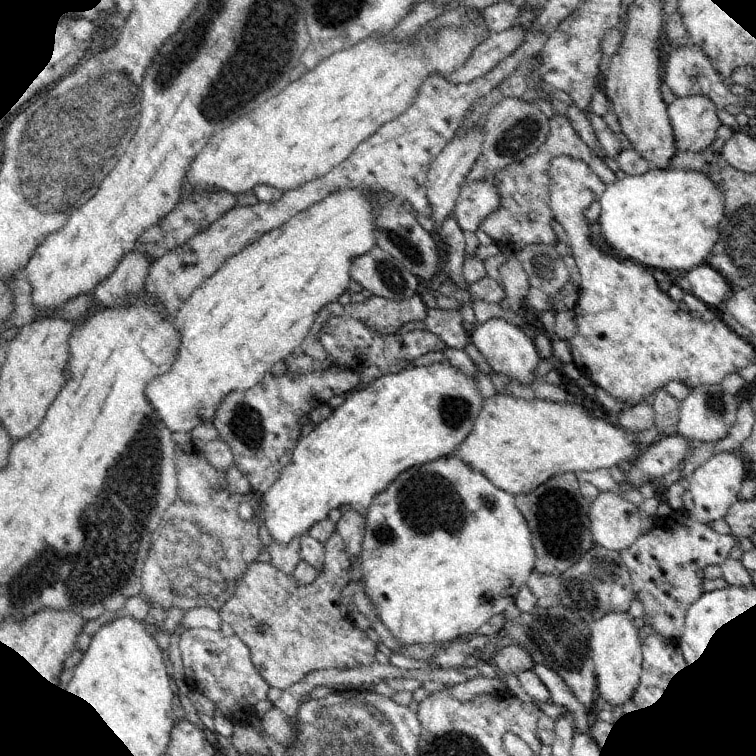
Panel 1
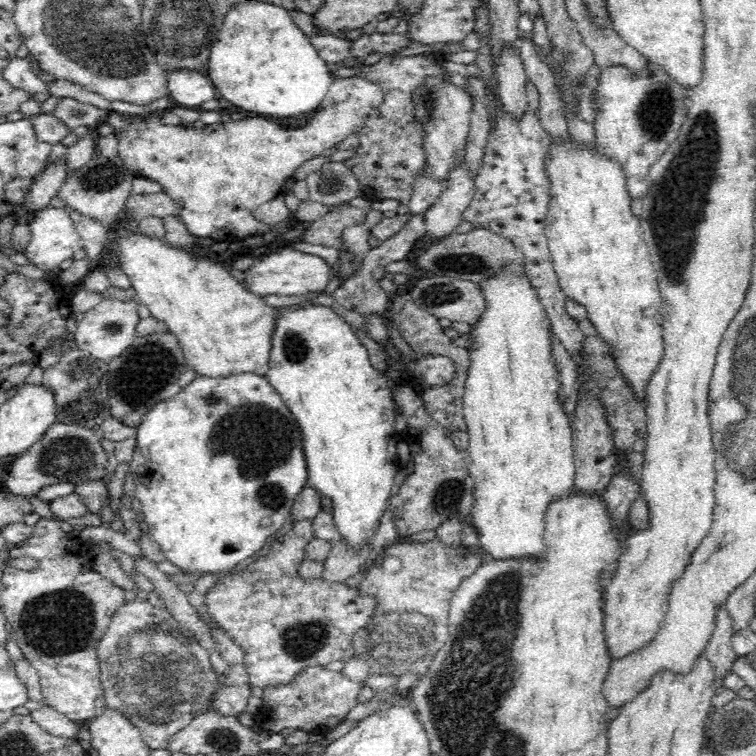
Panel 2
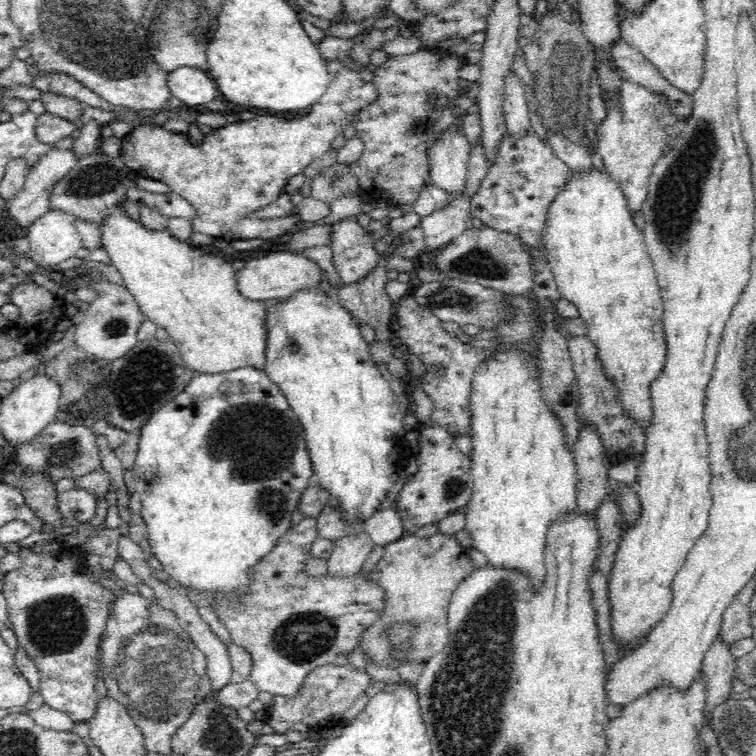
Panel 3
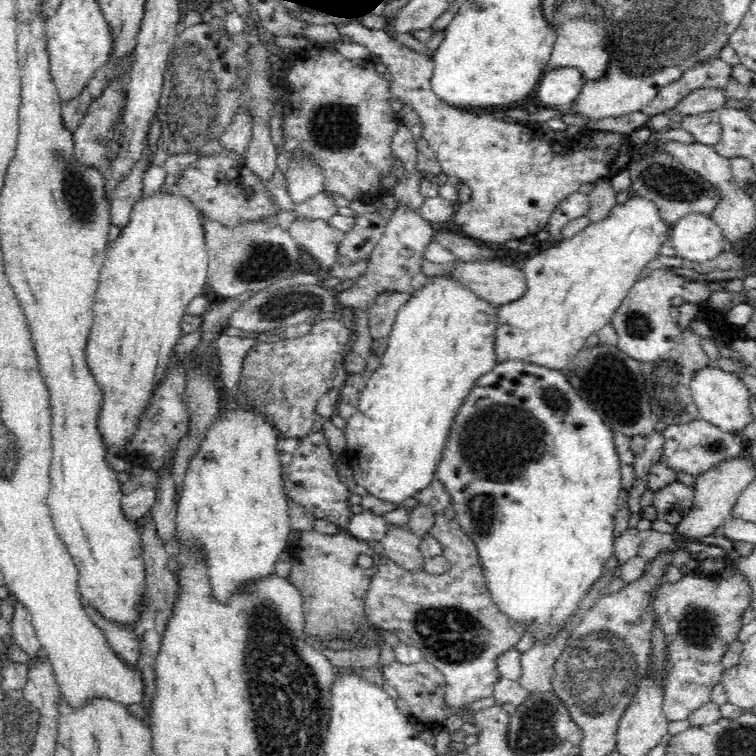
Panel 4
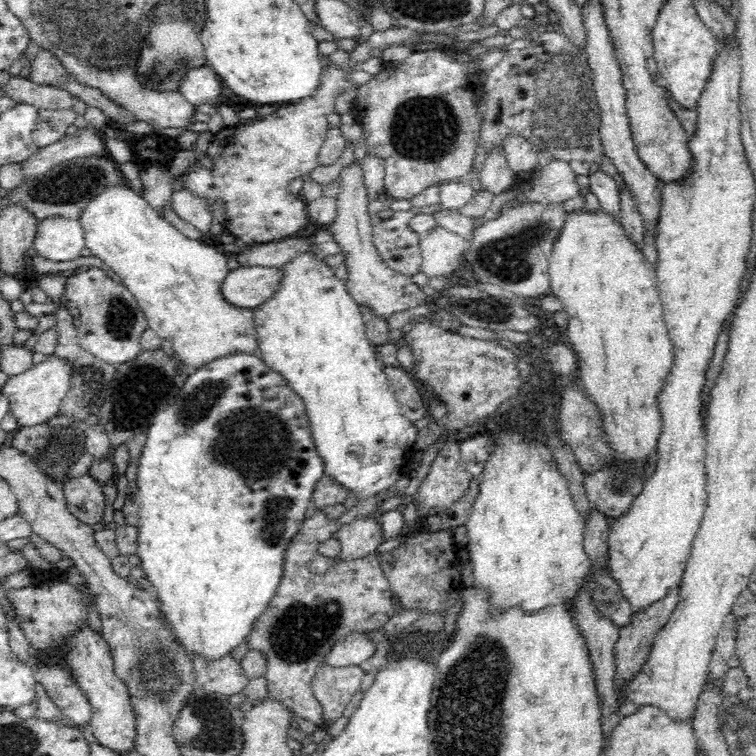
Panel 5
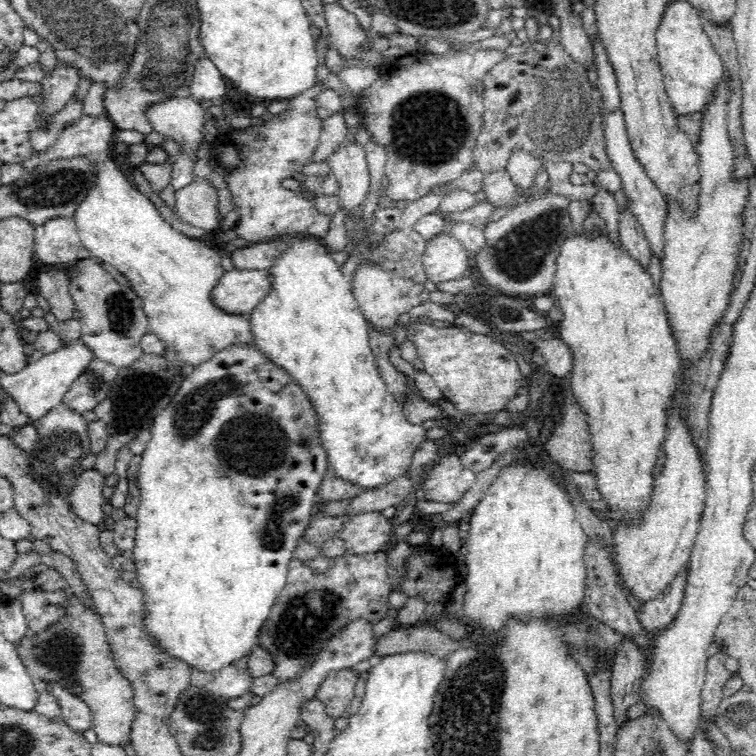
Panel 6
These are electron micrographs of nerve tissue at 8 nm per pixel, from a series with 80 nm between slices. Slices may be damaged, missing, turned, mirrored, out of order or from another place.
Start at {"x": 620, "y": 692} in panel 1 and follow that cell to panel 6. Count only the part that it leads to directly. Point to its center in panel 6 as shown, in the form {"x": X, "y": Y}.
{"x": 41, "y": 386}

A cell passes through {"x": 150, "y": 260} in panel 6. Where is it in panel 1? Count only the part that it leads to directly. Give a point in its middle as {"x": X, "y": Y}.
{"x": 518, "y": 445}

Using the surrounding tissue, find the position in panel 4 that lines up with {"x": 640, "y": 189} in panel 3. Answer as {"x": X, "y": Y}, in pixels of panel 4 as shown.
{"x": 115, "y": 189}

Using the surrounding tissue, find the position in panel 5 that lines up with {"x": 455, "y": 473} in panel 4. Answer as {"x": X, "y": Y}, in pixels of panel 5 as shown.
{"x": 300, "y": 473}

